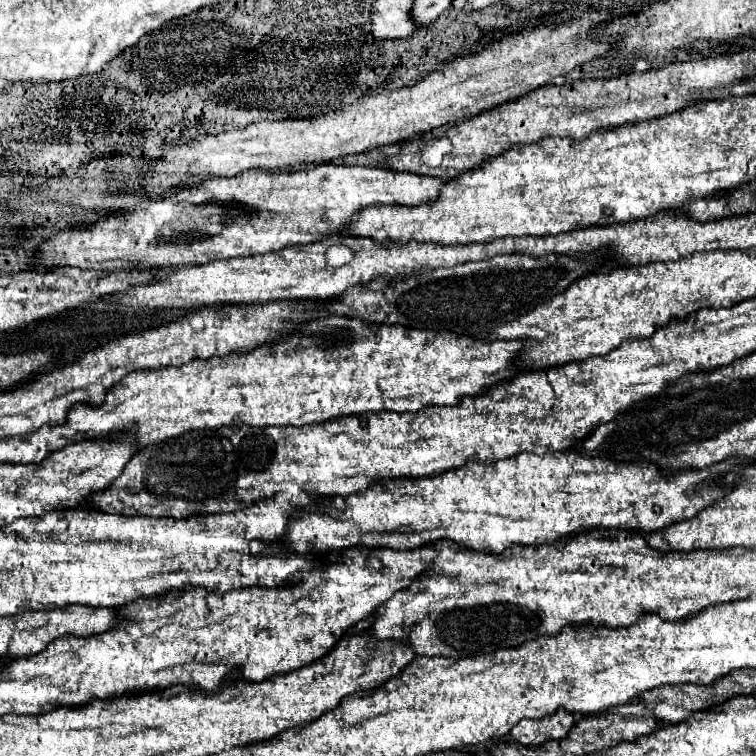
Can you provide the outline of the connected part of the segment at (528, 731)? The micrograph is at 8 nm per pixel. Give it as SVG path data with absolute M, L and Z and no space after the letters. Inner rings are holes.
M558 709L552 717L522 719L510 735L522 745L542 745L550 739L564 739L574 725L574 717L564 709Z

